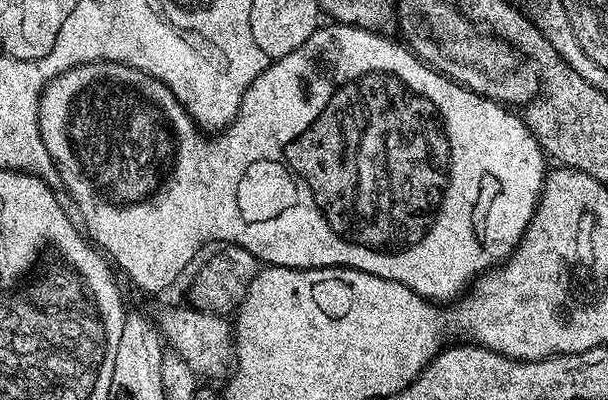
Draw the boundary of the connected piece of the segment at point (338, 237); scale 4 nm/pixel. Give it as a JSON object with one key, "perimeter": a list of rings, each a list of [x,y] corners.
{"perimeter":[[[326,23],[314,30],[314,34],[310,36],[304,43],[300,43],[300,47],[296,47],[296,51],[292,51],[288,55],[271,60],[266,66],[266,70],[256,78],[248,87],[248,91],[242,96],[242,105],[238,109],[234,120],[217,134],[215,141],[205,141],[197,132],[190,133],[186,137],[186,121],[188,122],[188,114],[185,106],[179,98],[175,97],[165,83],[158,81],[154,77],[150,77],[147,73],[141,73],[138,69],[133,69],[127,65],[122,65],[118,61],[93,61],[92,63],[84,63],[72,67],[68,71],[64,71],[58,77],[54,77],[51,81],[46,82],[45,89],[42,90],[40,98],[40,116],[38,119],[38,130],[42,132],[42,149],[48,156],[54,160],[54,165],[58,168],[58,173],[62,176],[62,181],[66,184],[66,189],[70,192],[70,197],[74,200],[74,205],[78,208],[77,216],[82,216],[81,224],[84,226],[85,232],[88,234],[89,240],[111,262],[118,261],[117,268],[130,276],[130,281],[138,289],[143,289],[146,293],[162,293],[190,264],[195,264],[194,256],[201,251],[202,245],[210,245],[213,241],[222,241],[223,246],[239,245],[244,247],[244,251],[252,251],[252,255],[263,266],[279,265],[280,267],[288,267],[289,269],[319,269],[320,267],[348,267],[356,271],[368,271],[368,275],[380,275],[380,279],[392,279],[396,283],[404,283],[404,287],[408,287],[412,291],[416,291],[420,296],[425,297],[431,303],[450,303],[455,299],[463,296],[466,290],[470,288],[475,277],[480,273],[486,272],[488,269],[495,268],[502,264],[507,257],[513,253],[515,247],[520,243],[520,239],[524,235],[524,231],[528,227],[528,223],[532,219],[532,215],[538,206],[538,196],[542,194],[542,185],[546,182],[546,174],[548,172],[548,158],[542,152],[540,143],[532,135],[530,128],[526,126],[525,120],[521,116],[518,117],[517,112],[508,111],[507,106],[500,105],[498,102],[482,97],[479,93],[473,93],[470,89],[465,89],[458,82],[450,80],[436,69],[430,68],[426,62],[414,56],[405,44],[396,42],[390,38],[390,35],[374,33],[370,29],[361,29],[355,25],[339,25],[337,23]]]}

